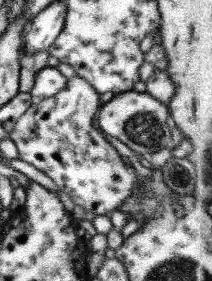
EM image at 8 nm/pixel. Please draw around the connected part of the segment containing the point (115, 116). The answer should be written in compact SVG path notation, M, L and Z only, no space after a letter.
M131 90L113 95L99 107L97 124L105 134L117 138L137 155L145 156L165 147L172 148L176 139L170 125L167 106L145 91Z

